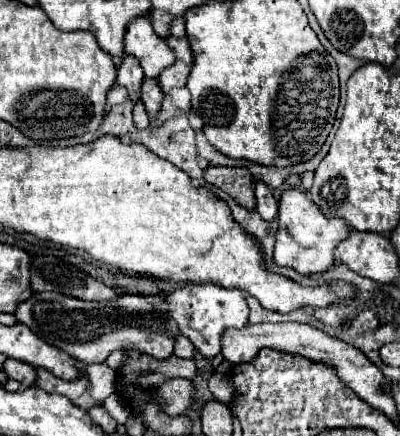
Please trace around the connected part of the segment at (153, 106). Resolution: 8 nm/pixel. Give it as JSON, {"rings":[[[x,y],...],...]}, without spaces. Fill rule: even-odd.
{"rings":[[[145,80],[143,82],[143,94],[141,100],[145,104],[145,110],[149,114],[149,118],[155,118],[161,110],[161,102],[163,102],[163,92],[157,84],[157,80]]]}

